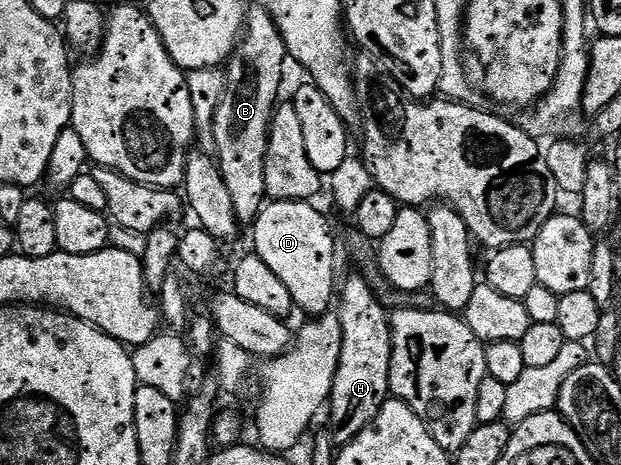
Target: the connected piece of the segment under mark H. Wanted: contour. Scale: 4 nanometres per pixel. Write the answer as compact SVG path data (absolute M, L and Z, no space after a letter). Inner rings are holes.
M358 274L349 276L348 282L341 287L337 300L344 340L329 401L329 409L331 408L329 431L334 443L342 446L350 440L355 440L357 434L361 434L361 430L365 430L365 426L369 426L369 422L377 418L381 406L389 398L391 317L384 301L378 300L365 278Z

